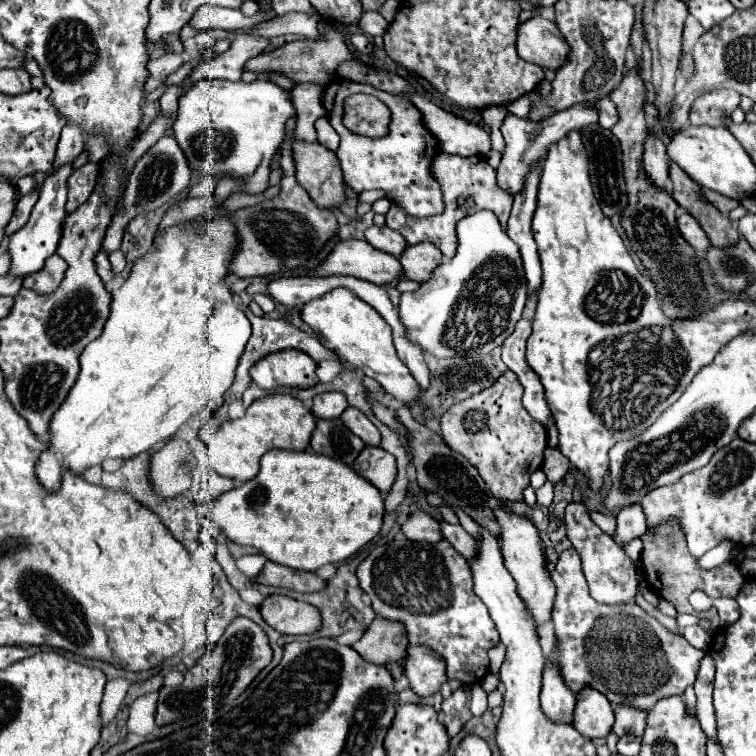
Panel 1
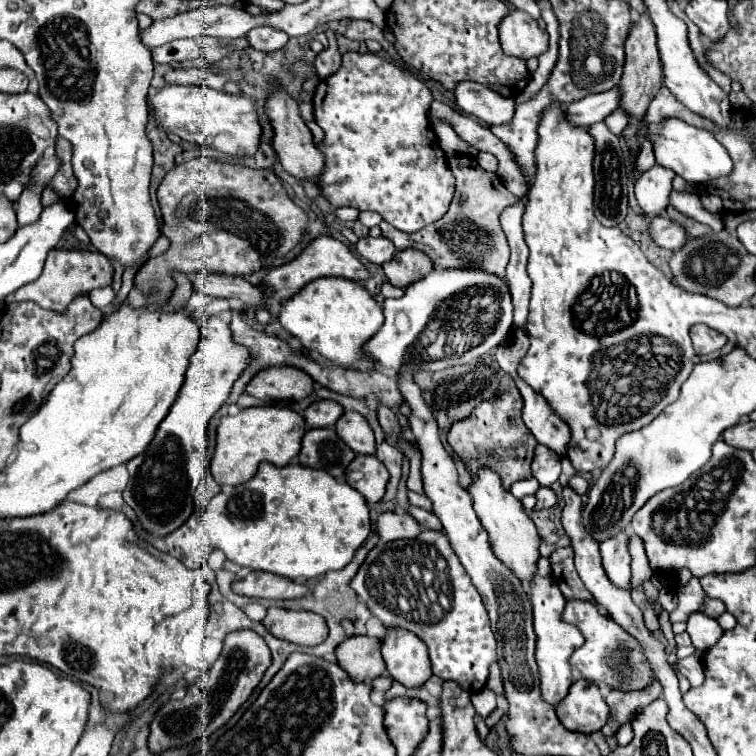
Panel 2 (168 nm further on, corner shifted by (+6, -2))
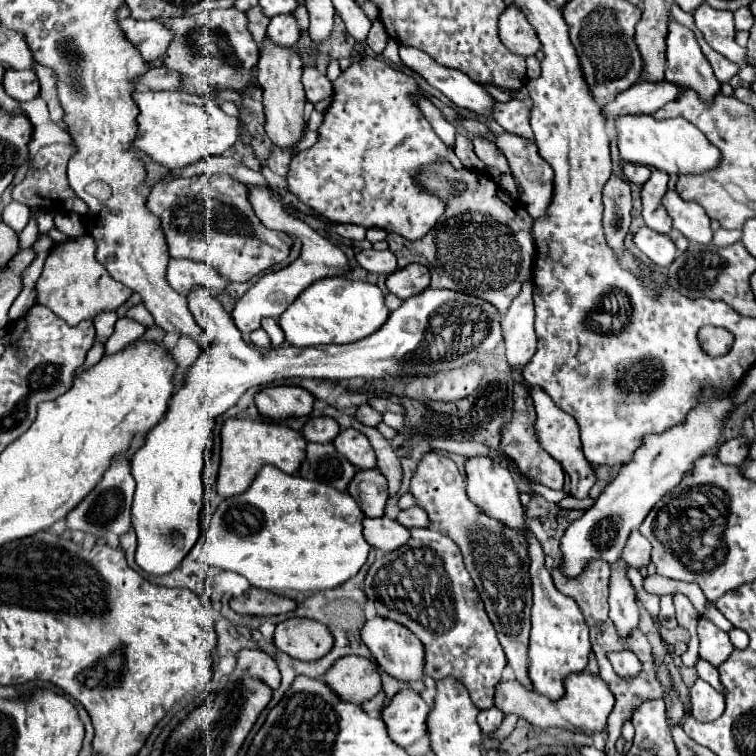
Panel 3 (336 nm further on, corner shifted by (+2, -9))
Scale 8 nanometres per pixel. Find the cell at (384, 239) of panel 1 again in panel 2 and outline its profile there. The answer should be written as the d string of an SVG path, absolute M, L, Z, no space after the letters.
M366 236L366 238L360 238L358 244L356 244L356 252L366 258L368 262L374 262L374 264L384 264L388 260L394 258L394 244L390 240L386 240L384 236L380 238L372 238L372 236Z

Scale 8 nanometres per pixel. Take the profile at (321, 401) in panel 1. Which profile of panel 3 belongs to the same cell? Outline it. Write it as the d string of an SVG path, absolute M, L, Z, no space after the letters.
M312 417L302 429L306 441L314 443L330 443L340 433L340 425L334 417Z

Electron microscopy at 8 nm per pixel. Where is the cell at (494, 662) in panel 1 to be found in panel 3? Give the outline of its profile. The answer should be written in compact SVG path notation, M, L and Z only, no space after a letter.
M582 671L582 673L572 673L564 685L566 685L566 695L560 701L548 701L548 699L542 699L542 695L538 695L536 691L522 687L518 681L500 681L496 687L494 705L502 713L506 713L506 715L514 713L542 729L562 727L572 733L584 733L584 735L604 731L608 715L614 707L614 695L606 687L606 683L598 675Z

